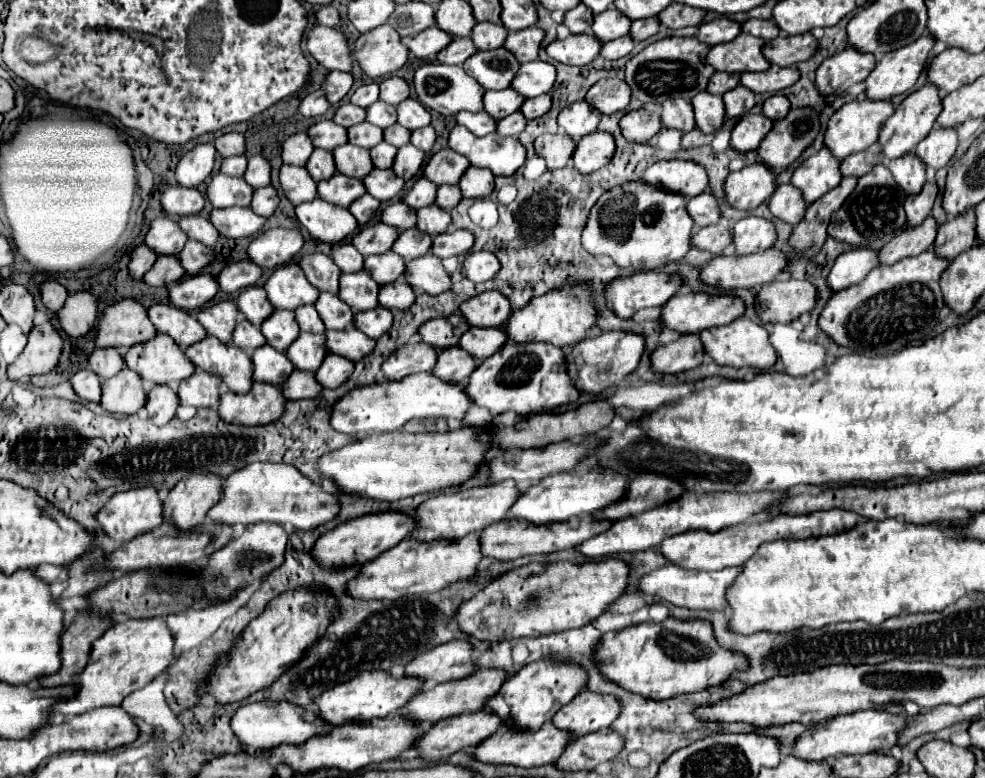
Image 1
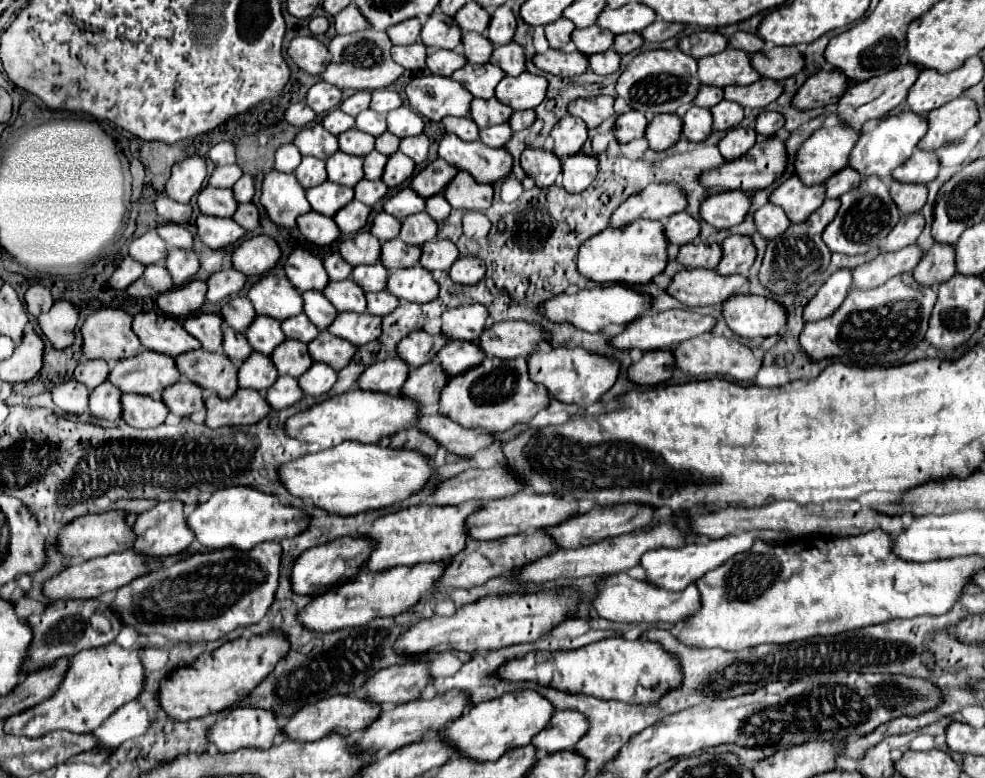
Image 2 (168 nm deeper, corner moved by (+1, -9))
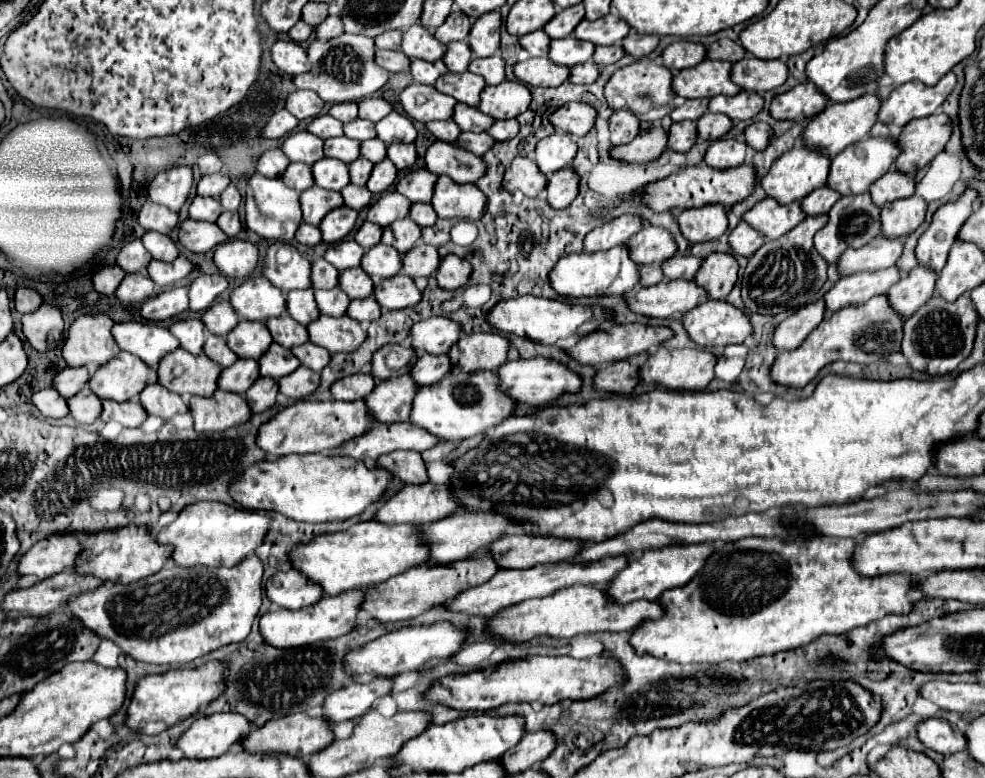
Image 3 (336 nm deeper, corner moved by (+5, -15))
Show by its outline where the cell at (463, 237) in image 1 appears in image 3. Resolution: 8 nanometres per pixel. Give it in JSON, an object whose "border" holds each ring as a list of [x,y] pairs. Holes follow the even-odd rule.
{"border":[[[417,243],[411,251],[403,255],[403,271],[417,279],[417,277],[429,277],[439,269],[441,257],[437,247],[427,243]]]}

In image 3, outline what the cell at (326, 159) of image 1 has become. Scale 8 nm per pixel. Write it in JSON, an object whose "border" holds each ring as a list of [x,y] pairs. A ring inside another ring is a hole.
{"border":[[[291,163],[281,179],[283,179],[283,183],[287,183],[287,187],[293,187],[299,193],[307,191],[309,187],[315,185],[313,175],[311,175],[311,167],[307,163]]]}

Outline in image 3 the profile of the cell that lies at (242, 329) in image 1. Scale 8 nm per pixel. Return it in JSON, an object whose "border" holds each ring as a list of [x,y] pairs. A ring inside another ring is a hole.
{"border":[[[209,333],[207,339],[205,339],[205,355],[209,359],[213,359],[215,363],[219,363],[221,367],[231,367],[239,357],[229,349],[225,337],[219,337],[219,335],[213,335]]]}

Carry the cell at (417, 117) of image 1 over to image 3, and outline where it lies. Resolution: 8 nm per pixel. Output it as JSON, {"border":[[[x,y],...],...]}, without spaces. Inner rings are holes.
{"border":[[[391,111],[387,117],[383,117],[375,129],[377,129],[377,137],[387,145],[397,141],[411,143],[417,137],[417,129],[413,127],[413,121],[397,111]]]}

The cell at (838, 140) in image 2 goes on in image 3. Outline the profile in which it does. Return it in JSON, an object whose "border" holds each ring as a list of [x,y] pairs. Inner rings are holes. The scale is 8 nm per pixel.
{"border":[[[795,145],[791,151],[787,151],[785,155],[781,155],[771,171],[763,177],[761,185],[765,189],[765,193],[773,199],[777,199],[779,203],[791,203],[791,201],[801,201],[805,195],[809,195],[811,191],[825,187],[827,185],[827,177],[829,177],[829,165],[831,159],[827,159],[827,155],[823,155],[821,151],[809,149],[805,145]]]}

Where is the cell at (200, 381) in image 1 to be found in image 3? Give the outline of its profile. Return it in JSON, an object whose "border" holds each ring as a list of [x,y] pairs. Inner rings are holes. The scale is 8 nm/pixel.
{"border":[[[155,383],[145,387],[145,391],[141,391],[141,405],[145,407],[145,411],[149,415],[157,415],[163,419],[171,419],[177,413],[187,413],[189,407],[187,403],[177,395],[167,391],[167,387]]]}

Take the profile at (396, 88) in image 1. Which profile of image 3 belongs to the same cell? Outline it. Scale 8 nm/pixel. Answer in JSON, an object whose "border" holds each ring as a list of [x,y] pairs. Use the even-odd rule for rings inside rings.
{"border":[[[371,97],[371,99],[363,99],[359,103],[359,117],[361,119],[369,119],[373,123],[381,121],[385,115],[389,115],[393,109],[391,109],[391,103],[381,99],[381,97]]]}

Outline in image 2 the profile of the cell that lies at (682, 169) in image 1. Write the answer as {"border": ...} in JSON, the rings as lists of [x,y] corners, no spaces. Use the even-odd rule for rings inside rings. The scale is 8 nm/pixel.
{"border":[[[653,183],[645,191],[629,197],[625,203],[621,203],[611,219],[609,227],[611,229],[623,229],[631,225],[637,219],[667,219],[687,207],[685,195],[681,189],[673,183]]]}

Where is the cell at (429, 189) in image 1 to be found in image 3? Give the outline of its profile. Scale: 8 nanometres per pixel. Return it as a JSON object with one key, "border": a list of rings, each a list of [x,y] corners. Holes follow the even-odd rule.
{"border":[[[387,191],[369,207],[367,219],[371,223],[379,223],[381,227],[387,227],[397,219],[405,219],[409,215],[409,209],[411,209],[411,201],[407,197],[399,195],[397,191]]]}

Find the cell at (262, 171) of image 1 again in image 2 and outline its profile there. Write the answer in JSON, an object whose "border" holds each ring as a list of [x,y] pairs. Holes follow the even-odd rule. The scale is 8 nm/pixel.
{"border":[[[243,175],[243,177],[231,187],[231,191],[233,191],[233,197],[235,197],[237,203],[249,203],[251,197],[253,197],[253,193],[255,193],[253,177],[251,177],[251,175]]]}

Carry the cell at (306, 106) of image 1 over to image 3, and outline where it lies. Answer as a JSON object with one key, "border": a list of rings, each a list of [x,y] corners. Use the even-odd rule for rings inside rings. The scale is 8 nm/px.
{"border":[[[281,109],[279,113],[275,113],[269,119],[269,123],[261,131],[261,135],[267,137],[267,139],[277,139],[277,137],[283,137],[283,135],[289,135],[297,125],[299,125],[299,119],[295,115],[291,115],[287,109]]]}

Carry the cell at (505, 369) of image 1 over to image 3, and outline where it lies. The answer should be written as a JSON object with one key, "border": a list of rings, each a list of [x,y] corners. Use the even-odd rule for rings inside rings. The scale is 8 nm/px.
{"border":[[[495,371],[455,373],[447,375],[447,379],[441,379],[435,385],[419,387],[409,421],[443,441],[463,441],[483,435],[487,429],[511,417],[515,409],[517,403],[499,389],[499,375]]]}

